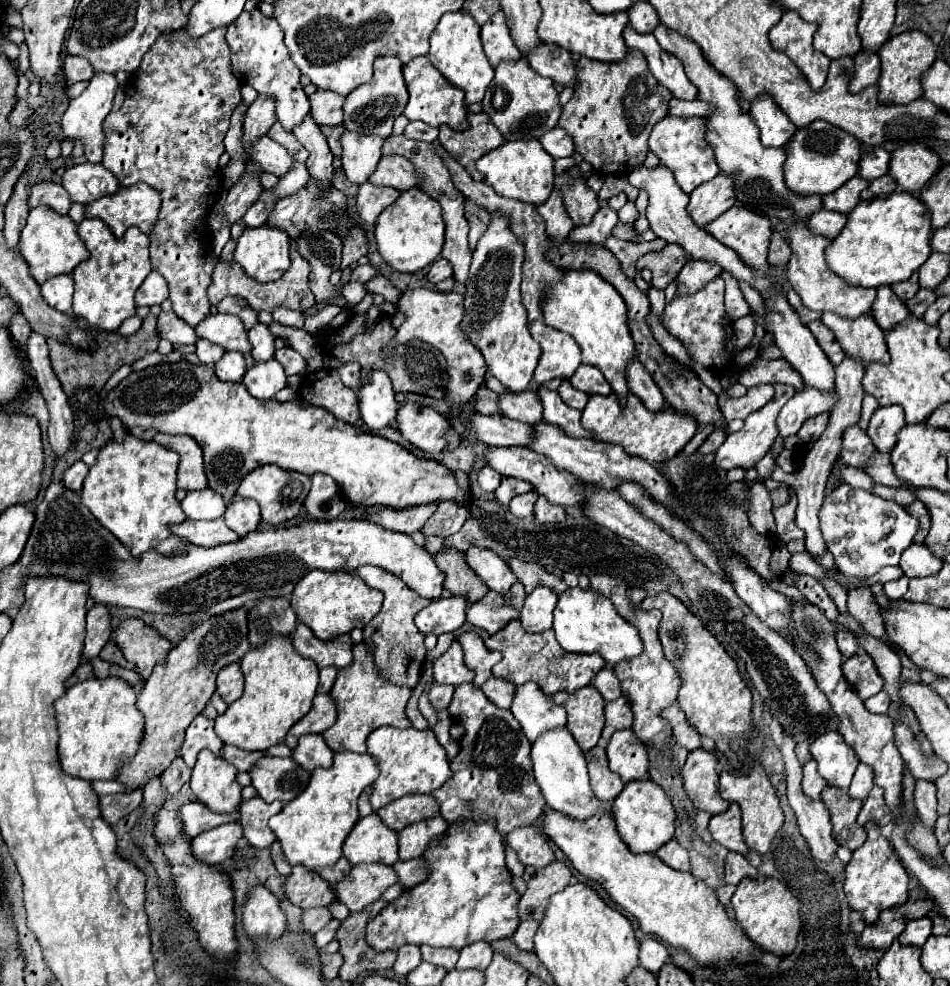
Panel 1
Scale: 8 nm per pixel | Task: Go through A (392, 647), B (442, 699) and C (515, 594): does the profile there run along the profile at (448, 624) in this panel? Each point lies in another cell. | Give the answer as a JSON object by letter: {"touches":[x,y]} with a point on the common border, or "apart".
{"A":{"touches":[415,623]},"B":"apart","C":"apart"}

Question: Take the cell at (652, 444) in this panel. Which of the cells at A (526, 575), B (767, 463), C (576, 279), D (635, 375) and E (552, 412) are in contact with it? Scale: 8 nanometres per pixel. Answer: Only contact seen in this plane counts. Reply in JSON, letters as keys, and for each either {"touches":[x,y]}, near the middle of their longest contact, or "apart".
{"A":"apart","B":"apart","C":{"touches":[618,400]},"D":{"touches":[645,405]},"E":{"touches":[583,426]}}

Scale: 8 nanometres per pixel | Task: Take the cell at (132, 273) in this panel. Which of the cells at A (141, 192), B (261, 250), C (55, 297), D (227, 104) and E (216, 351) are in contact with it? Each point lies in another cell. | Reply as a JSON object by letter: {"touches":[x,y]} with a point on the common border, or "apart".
{"A":{"touches":[111,229]},"B":"apart","C":{"touches":[73,292]},"D":{"touches":[149,253]},"E":"apart"}

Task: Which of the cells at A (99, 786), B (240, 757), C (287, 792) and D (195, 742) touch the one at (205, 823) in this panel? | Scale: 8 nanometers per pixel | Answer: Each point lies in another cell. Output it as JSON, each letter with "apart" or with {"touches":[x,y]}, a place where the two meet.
{"A":"apart","B":"apart","C":"apart","D":"apart"}

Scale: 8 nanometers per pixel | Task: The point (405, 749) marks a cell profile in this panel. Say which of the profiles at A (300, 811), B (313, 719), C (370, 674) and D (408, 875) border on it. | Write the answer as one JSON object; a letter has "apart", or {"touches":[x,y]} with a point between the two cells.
{"A":{"touches":[377,764]},"B":"apart","C":{"touches":[382,726]},"D":"apart"}

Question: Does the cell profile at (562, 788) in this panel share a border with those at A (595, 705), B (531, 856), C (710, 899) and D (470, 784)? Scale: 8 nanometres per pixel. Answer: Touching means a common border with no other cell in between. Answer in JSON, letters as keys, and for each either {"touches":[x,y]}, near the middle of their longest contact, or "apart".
{"A":{"touches":[574,739]},"B":"apart","C":{"touches":[574,818]},"D":{"touches":[535,777]}}

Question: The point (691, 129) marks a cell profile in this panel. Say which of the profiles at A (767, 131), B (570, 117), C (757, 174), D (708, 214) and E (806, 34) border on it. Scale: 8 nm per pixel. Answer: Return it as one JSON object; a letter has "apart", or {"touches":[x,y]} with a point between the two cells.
{"A":"apart","B":{"touches":[652,128]},"C":{"touches":[711,145]},"D":{"touches":[705,182]},"E":"apart"}

